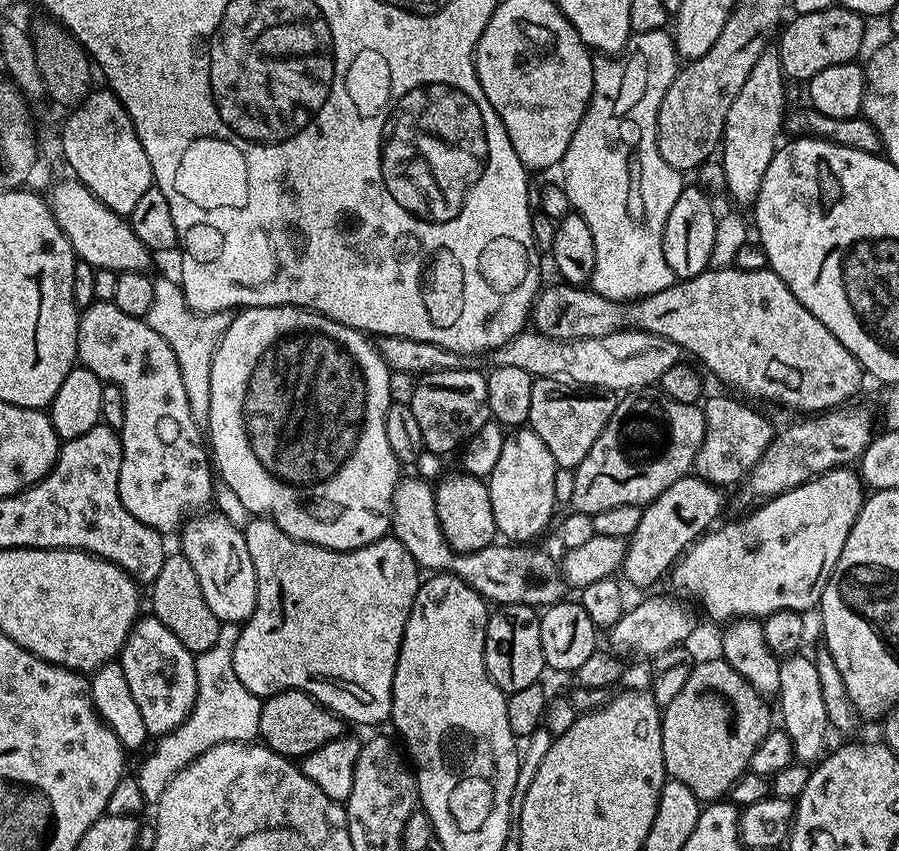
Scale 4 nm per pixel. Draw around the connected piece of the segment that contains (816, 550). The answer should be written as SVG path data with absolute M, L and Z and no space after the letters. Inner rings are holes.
M845 466L832 468L828 472L823 472L813 477L812 480L808 480L806 483L799 485L797 488L790 489L780 496L775 496L772 499L763 501L759 506L753 507L751 511L748 512L750 513L749 516L744 516L741 520L734 521L733 524L721 523L719 526L713 527L707 534L701 536L700 539L672 565L670 569L670 580L672 576L673 589L671 588L671 591L675 593L677 597L683 598L693 605L700 604L701 609L699 608L699 611L701 613L704 611L710 619L724 620L723 622L731 622L741 618L765 618L774 614L776 611L807 613L807 608L815 609L817 605L819 605L822 594L826 590L826 582L832 576L834 566L838 562L838 554L842 554L842 546L846 546L846 538L850 534L850 530L862 510L865 499L866 489L863 480L860 479L859 471Z

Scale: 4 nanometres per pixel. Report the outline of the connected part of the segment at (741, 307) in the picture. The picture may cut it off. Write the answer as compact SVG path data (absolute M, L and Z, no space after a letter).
M735 266L715 268L713 267L711 270L698 274L689 280L674 282L666 290L658 290L658 294L644 296L640 300L629 302L603 298L602 295L591 288L555 282L556 284L550 287L547 285L537 293L537 297L533 301L532 324L544 336L558 338L559 340L605 337L606 334L625 330L658 334L662 338L674 342L681 350L688 351L689 348L722 383L729 384L732 388L737 388L737 390L732 389L737 393L745 392L746 395L757 396L760 400L773 400L776 404L785 404L788 408L797 408L798 411L804 412L800 414L825 413L831 409L839 409L841 406L847 405L851 401L848 399L859 390L860 379L865 379L866 373L860 367L860 363L854 358L854 354L850 354L850 350L846 350L846 346L842 346L842 342L838 342L838 338L834 338L834 334L830 334L830 330L826 330L826 326L822 326L822 322L818 322L818 318L814 318L814 314L810 314L810 310L806 310L806 306L802 306L802 302L798 302L798 298L794 298L794 294L790 294L786 282L782 282L782 278L778 278L778 274L774 274L768 268L763 268L762 270L742 270Z

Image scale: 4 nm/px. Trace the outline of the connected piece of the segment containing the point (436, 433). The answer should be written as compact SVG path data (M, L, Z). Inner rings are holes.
M471 368L438 370L415 381L412 389L412 409L422 429L424 447L437 454L452 452L467 444L470 437L489 423L488 382L485 373Z

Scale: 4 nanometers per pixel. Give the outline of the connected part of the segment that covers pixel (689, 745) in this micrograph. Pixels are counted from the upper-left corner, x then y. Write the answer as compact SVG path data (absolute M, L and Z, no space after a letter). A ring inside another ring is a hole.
M722 658L704 660L693 663L690 678L686 678L686 686L674 697L674 702L663 705L660 725L662 726L662 758L664 771L669 777L682 786L690 786L690 790L701 802L720 802L731 793L734 782L749 771L748 763L754 758L754 750L758 750L758 742L766 738L774 724L774 712L768 709L769 701L760 696Z

